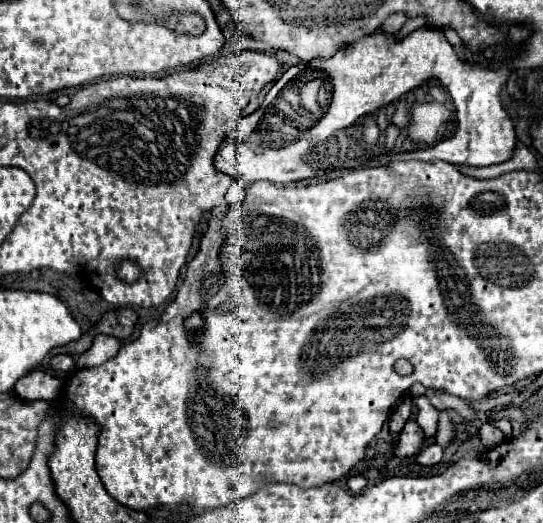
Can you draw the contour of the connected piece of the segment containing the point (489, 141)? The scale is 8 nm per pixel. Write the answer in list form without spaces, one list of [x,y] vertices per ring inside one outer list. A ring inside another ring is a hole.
[[[436,27],[416,29],[416,31],[408,33],[402,39],[398,39],[396,35],[386,33],[386,31],[376,31],[372,35],[366,35],[366,37],[358,39],[358,41],[350,43],[350,45],[340,45],[330,59],[314,59],[308,67],[298,65],[298,67],[292,67],[288,73],[284,73],[282,79],[278,79],[274,83],[274,87],[268,91],[268,95],[262,101],[262,105],[254,113],[242,117],[240,123],[238,123],[238,127],[236,127],[236,131],[224,141],[224,145],[226,145],[230,139],[234,139],[234,143],[236,143],[236,155],[234,155],[234,159],[226,161],[218,153],[216,167],[222,173],[226,173],[226,175],[230,175],[230,177],[234,177],[238,181],[242,181],[244,185],[250,185],[252,181],[258,181],[258,179],[266,179],[266,181],[272,181],[272,183],[292,183],[292,181],[308,179],[308,177],[314,177],[314,175],[324,175],[328,171],[362,169],[362,167],[374,167],[374,165],[378,167],[378,165],[386,165],[388,161],[412,161],[412,159],[416,159],[416,161],[436,161],[436,159],[440,159],[440,161],[448,161],[448,163],[458,165],[458,167],[488,167],[488,165],[494,165],[494,163],[502,163],[502,161],[508,161],[512,157],[512,149],[516,145],[516,135],[514,135],[512,119],[508,117],[508,113],[504,111],[504,107],[500,103],[500,91],[506,85],[506,81],[508,81],[508,65],[506,63],[500,63],[498,67],[484,67],[480,63],[462,61],[460,55],[456,53],[456,49],[446,41],[444,33],[438,31]],[[420,89],[450,89],[450,107],[452,107],[452,119],[450,121],[452,121],[452,131],[444,139],[440,139],[438,143],[418,143],[418,147],[416,147],[416,141],[412,141],[408,137],[412,117],[410,117],[410,109],[406,105],[410,105],[408,103],[408,95],[420,95]]]

